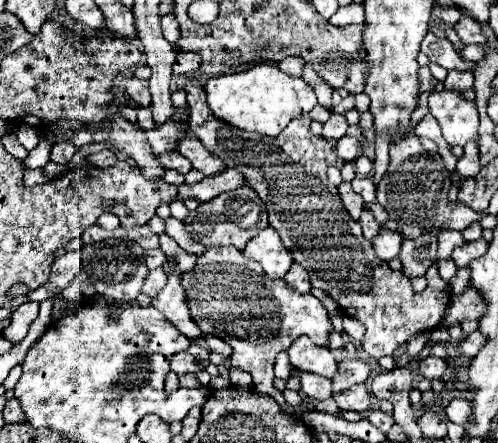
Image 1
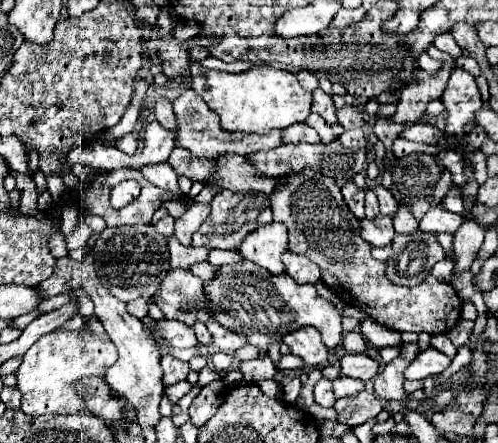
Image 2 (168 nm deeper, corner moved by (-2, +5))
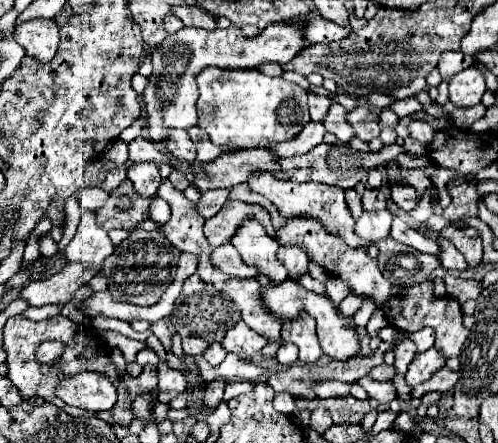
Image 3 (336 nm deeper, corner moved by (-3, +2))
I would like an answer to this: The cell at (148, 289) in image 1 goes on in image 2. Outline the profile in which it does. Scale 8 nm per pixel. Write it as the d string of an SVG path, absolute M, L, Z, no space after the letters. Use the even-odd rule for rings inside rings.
M172 269L154 297L166 319L176 319L186 325L210 321L210 305L206 305L204 283L190 271Z

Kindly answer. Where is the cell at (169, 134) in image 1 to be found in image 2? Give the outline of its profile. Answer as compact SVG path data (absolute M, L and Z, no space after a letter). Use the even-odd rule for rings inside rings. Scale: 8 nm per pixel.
M186 89L178 99L174 99L174 113L178 119L178 147L188 149L192 155L200 159L218 159L228 153L238 153L238 155L252 155L262 149L274 149L282 145L282 135L280 131L270 131L266 135L242 135L242 133L228 133L220 127L218 115L210 111L210 107L196 95L192 89Z

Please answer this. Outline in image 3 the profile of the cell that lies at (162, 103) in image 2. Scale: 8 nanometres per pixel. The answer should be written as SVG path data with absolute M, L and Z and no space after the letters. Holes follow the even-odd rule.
M169 128L167 130L167 138L163 140L163 144L167 146L167 150L177 158L177 160L185 160L185 162L193 162L195 156L195 144L191 142L187 130L175 130Z

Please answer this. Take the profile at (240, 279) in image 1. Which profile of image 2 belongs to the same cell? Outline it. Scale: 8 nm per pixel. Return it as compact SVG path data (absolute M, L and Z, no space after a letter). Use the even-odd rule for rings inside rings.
M242 261L238 265L222 265L218 277L206 285L206 297L212 305L212 319L224 327L230 327L236 333L248 337L250 345L268 349L272 341L282 339L282 331L288 331L312 325L322 333L322 341L328 349L336 349L342 343L342 319L340 313L328 303L328 299L320 297L316 287L306 283L298 285L286 273L270 275L264 267L258 267L252 261Z

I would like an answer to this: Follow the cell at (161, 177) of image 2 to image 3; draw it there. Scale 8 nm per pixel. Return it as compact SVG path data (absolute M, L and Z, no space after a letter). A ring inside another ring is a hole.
M169 178L161 180L161 186L157 190L157 196L163 198L171 206L171 218L161 226L163 236L179 250L187 250L193 254L201 254L207 250L209 260L209 246L203 238L203 218L197 214L195 204L185 198L181 190L175 190L175 186L169 182Z

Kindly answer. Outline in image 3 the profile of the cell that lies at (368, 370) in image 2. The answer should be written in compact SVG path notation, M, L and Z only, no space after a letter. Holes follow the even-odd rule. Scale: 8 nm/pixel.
M387 364L375 366L375 368L371 368L371 372L367 376L373 380L391 380L395 376L395 366L387 366Z

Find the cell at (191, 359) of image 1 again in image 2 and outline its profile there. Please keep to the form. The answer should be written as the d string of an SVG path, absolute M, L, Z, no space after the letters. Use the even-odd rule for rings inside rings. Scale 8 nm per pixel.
M162 355L162 369L164 369L164 385L174 385L178 381L184 381L190 373L188 363L174 359L172 355Z

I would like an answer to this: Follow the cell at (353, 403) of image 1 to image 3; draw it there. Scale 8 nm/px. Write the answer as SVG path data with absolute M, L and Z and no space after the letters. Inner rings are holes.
M327 380L315 388L319 398L335 398L335 396L347 396L351 390L351 382L337 382L337 380Z

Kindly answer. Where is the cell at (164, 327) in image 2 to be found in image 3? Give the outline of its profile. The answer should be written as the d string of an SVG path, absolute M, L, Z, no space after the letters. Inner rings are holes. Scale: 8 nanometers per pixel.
M187 336L183 338L183 352L185 354L201 354L207 348L207 340L199 336Z

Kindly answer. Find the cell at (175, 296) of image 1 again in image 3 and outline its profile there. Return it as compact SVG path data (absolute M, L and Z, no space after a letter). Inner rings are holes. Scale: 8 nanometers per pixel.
M211 342L211 344L207 346L207 350L203 352L203 358L205 358L211 366L221 364L225 356L227 356L227 352L225 352L225 348L221 346L221 342Z

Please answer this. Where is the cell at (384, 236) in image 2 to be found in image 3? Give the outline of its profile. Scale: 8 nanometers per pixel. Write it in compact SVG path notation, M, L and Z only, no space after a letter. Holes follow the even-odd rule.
M389 210L363 212L363 216L355 222L355 234L361 240L367 240L371 244L387 238L389 230L391 230L391 212Z

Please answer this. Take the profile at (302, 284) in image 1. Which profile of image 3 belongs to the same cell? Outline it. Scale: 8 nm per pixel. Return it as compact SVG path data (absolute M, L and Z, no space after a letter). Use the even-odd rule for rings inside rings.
M281 246L277 250L277 258L289 270L289 278L293 280L301 280L301 276L309 272L309 258L305 250L299 246Z

